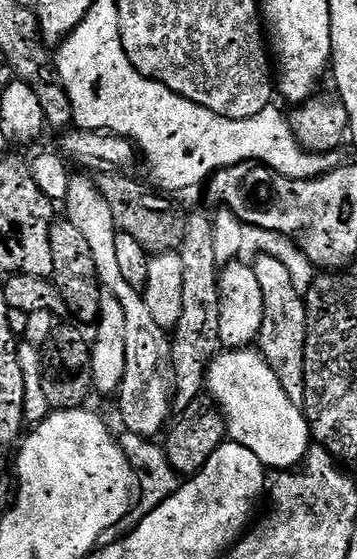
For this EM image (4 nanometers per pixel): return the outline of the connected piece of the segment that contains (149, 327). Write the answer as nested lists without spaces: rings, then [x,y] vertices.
[[[88,174],[73,175],[62,208],[68,211],[65,212],[66,219],[74,226],[78,226],[78,230],[86,237],[90,251],[94,254],[101,285],[113,292],[122,306],[123,313],[126,314],[125,376],[118,391],[120,420],[124,423],[126,431],[133,432],[134,435],[140,436],[139,438],[156,438],[160,431],[161,433],[165,431],[169,423],[168,415],[174,412],[176,379],[172,365],[172,341],[165,328],[154,322],[143,295],[132,288],[130,282],[126,282],[126,278],[122,278],[122,270],[118,266],[118,253],[114,251],[118,231],[114,214],[110,214],[105,193],[99,192],[91,179],[95,180]]]

